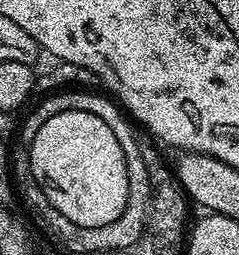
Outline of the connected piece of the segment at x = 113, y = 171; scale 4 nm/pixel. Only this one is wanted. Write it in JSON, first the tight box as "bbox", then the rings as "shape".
{"bbox":[29,110,126,226],"shape":[[[66,110],[34,129],[29,145],[31,172],[45,198],[80,226],[109,226],[126,206],[125,154],[107,121],[85,110]]]}

